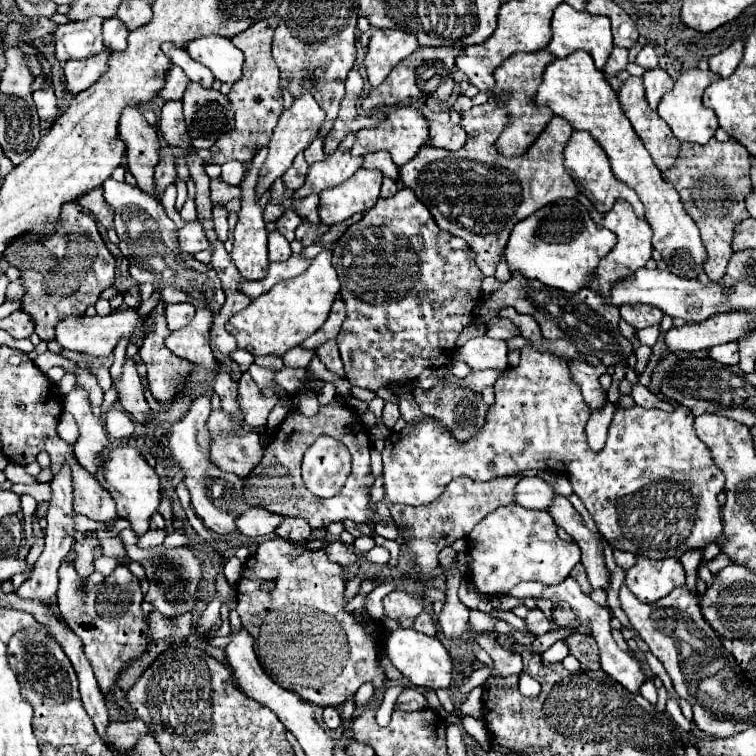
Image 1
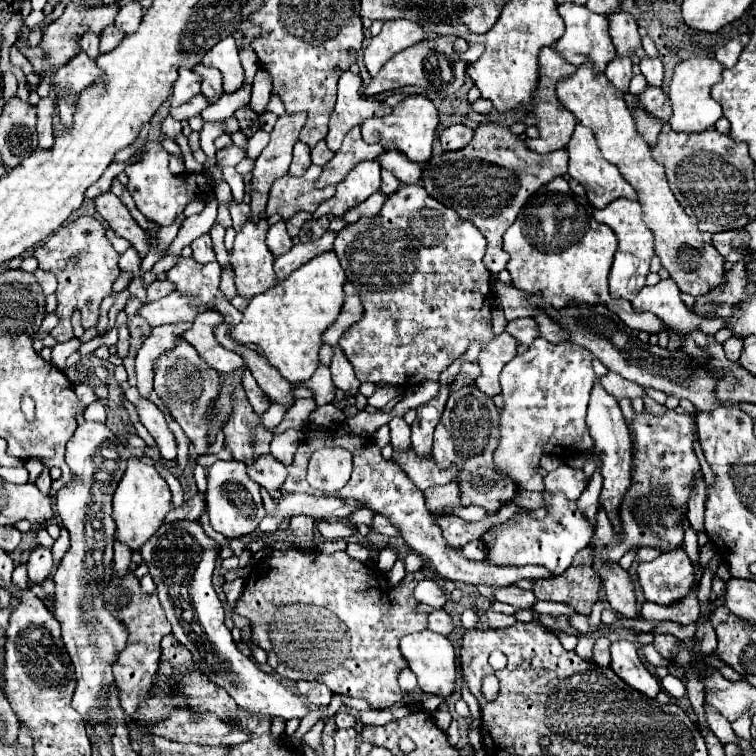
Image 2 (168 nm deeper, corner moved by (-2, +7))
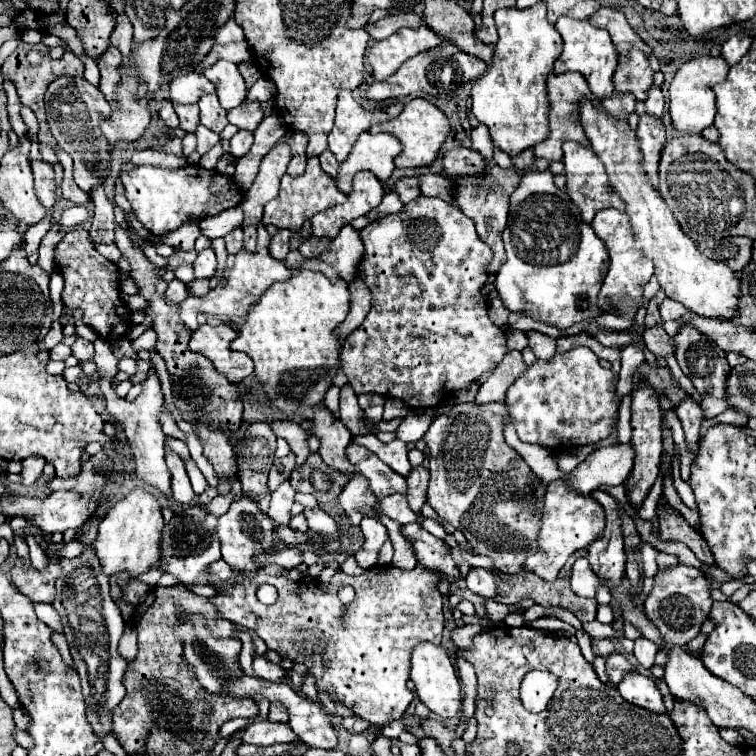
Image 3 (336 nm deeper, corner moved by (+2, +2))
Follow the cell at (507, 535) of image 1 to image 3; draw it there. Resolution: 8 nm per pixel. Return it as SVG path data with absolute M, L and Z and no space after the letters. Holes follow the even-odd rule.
M552 481L546 491L546 507L544 507L544 517L542 517L542 529L538 537L538 553L526 559L526 569L534 571L546 581L554 581L558 571L566 565L568 557L576 553L578 549L588 547L592 541L602 537L606 525L604 509L594 501L590 495L582 495L574 489L570 489L564 481Z

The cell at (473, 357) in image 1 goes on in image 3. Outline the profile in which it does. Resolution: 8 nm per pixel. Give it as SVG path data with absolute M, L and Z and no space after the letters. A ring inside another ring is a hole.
M508 351L506 357L496 365L494 373L488 377L486 383L480 385L476 395L476 403L492 403L504 401L508 387L526 371L526 363L520 351Z

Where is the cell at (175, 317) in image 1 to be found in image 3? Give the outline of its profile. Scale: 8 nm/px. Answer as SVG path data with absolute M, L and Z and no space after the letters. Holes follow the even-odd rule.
M150 369L148 379L142 383L144 391L142 395L134 401L134 403L126 403L122 405L120 399L112 399L112 387L108 385L108 381L100 381L102 393L106 397L106 407L110 413L110 419L114 419L112 423L122 427L122 431L126 433L126 439L130 441L132 453L134 453L134 461L136 461L136 475L156 487L166 499L172 501L172 489L170 489L170 471L164 463L164 433L160 431L160 423L158 423L158 413L162 409L162 389L160 389L160 381L154 369Z

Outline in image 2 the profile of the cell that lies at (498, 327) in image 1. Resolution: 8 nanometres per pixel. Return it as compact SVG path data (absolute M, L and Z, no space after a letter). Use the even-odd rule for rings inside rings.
M516 318L506 324L506 332L520 344L530 344L538 336L538 326L532 318Z

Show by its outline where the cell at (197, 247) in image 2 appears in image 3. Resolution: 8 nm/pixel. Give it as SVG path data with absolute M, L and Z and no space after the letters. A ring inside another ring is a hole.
M204 249L202 253L198 253L196 261L194 261L194 271L198 279L212 279L216 273L216 255L212 249Z

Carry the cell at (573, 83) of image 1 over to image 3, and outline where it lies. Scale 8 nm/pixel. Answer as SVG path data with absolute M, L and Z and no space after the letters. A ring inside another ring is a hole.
M582 101L580 119L594 153L602 159L606 167L610 187L626 203L626 213L632 223L636 247L642 249L648 259L652 259L654 275L658 277L658 283L666 297L686 305L700 317L718 321L730 321L738 317L740 279L724 263L716 263L704 257L696 249L696 243L690 241L690 237L684 237L682 229L678 227L678 221L674 221L672 211L662 201L660 193L652 189L652 185L646 181L646 175L642 173L642 157L636 133L628 127L626 121L614 121L604 109L594 109L590 101Z

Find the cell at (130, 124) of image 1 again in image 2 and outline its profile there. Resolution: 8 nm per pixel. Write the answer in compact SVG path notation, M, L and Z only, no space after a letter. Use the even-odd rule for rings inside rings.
M148 140L144 150L142 150L142 158L128 166L126 170L128 176L128 192L132 194L138 210L152 222L160 224L160 226L168 226L174 222L176 214L180 214L184 210L184 206L200 192L210 188L210 180L208 176L202 174L188 174L188 176L176 176L168 170L168 152L162 148L160 140Z

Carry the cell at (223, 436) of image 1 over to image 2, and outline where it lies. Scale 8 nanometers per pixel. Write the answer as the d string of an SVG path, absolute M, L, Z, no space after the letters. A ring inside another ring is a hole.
M262 454L260 458L246 464L246 472L254 482L266 488L274 496L274 500L282 496L280 486L282 480L286 478L286 466L280 460L276 460L272 454Z

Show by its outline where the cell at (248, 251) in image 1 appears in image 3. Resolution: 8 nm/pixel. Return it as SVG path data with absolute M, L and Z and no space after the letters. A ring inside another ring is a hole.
M264 225L258 227L258 251L256 253L248 253L248 251L240 251L236 255L236 265L230 273L228 279L222 279L216 289L212 289L206 297L188 297L184 303L180 303L180 317L182 321L194 331L196 329L196 315L198 313L208 313L208 315L218 315L218 317L226 317L226 319L244 319L250 311L250 307L254 305L254 301L260 299L260 295L274 285L276 281L286 281L292 277L292 271L286 269L284 261L278 261L270 255L268 245L270 245L270 235L266 231Z

